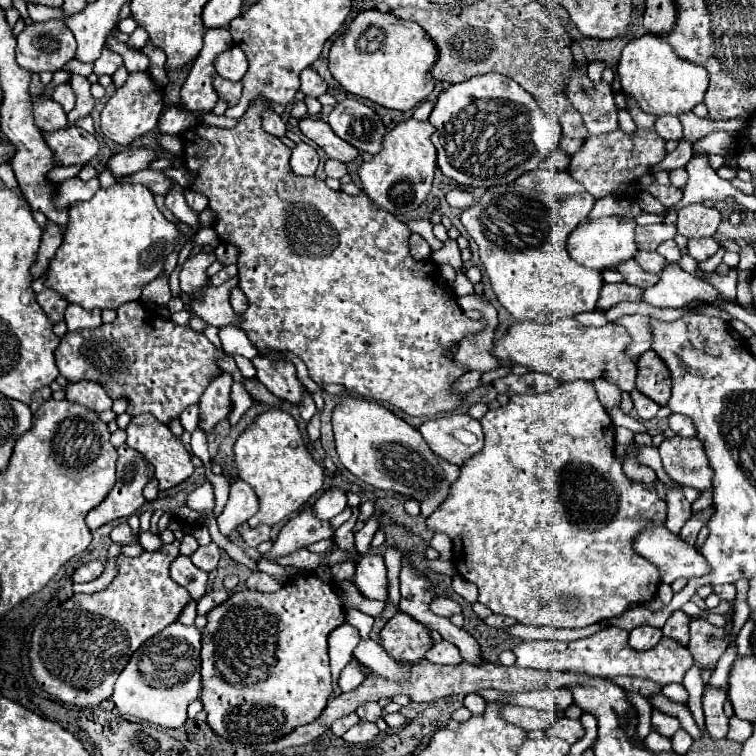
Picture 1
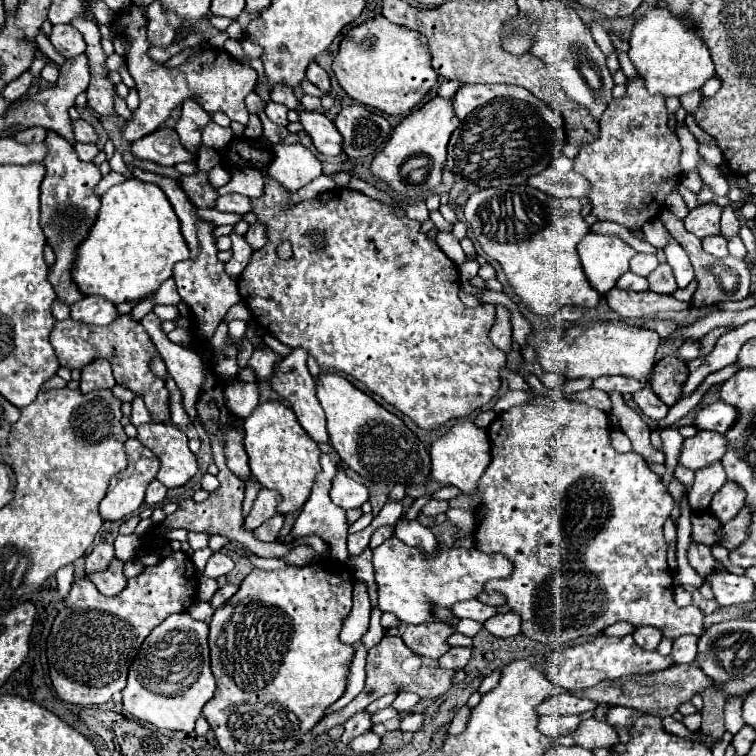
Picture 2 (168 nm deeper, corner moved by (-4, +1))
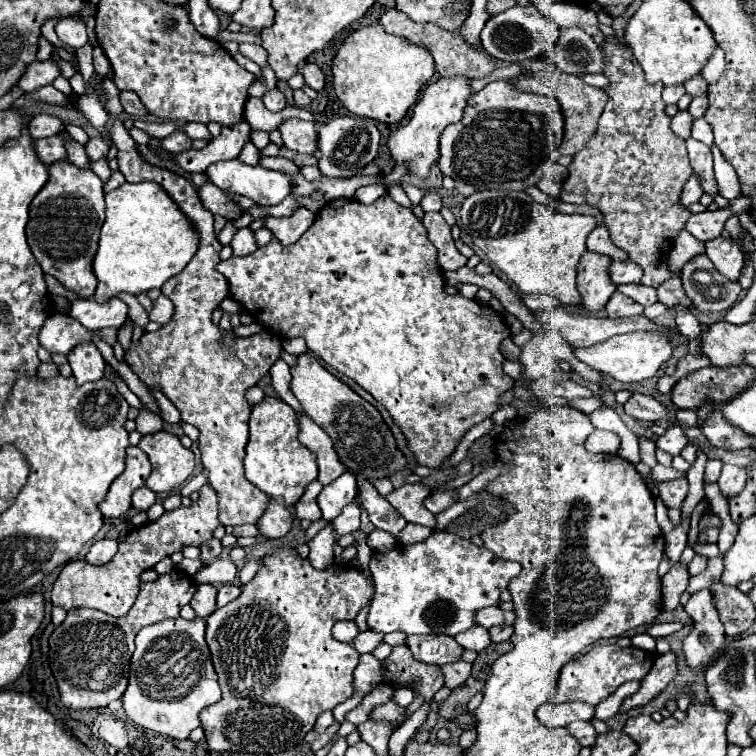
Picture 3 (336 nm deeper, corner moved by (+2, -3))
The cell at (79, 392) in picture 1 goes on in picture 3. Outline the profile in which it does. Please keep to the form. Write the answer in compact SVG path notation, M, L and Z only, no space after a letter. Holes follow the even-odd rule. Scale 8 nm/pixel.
M95 344L77 346L77 348L73 348L73 352L67 358L69 358L71 370L73 370L73 378L79 386L83 386L87 382L97 382L105 374L107 364Z

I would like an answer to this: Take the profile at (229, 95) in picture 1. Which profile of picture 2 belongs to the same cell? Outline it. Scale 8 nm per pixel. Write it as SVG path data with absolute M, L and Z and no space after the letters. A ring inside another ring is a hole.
M131 4L123 12L119 12L111 26L117 30L121 38L129 42L129 50L125 54L125 64L133 80L137 82L137 92L139 92L139 108L133 112L133 120L127 122L123 128L123 138L129 142L139 140L141 136L147 136L155 132L171 114L171 110L179 104L183 104L187 98L197 98L201 108L209 114L223 112L227 114L233 122L247 124L249 122L249 112L245 106L245 96L255 88L257 82L257 72L249 66L239 64L227 50L223 48L205 48L193 56L189 56L181 66L177 68L167 68L165 64L159 64L149 58L147 50L151 48L151 42L147 40L147 16L145 16L145 6Z

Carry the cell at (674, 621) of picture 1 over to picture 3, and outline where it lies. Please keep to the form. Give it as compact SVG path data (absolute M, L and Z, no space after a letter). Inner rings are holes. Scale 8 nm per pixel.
M667 652L667 654L657 656L653 668L643 678L643 684L641 684L639 692L635 692L633 696L625 698L625 702L621 704L621 712L627 712L631 708L643 706L649 700L653 700L663 688L667 688L667 684L675 676L677 676L677 654L675 652Z

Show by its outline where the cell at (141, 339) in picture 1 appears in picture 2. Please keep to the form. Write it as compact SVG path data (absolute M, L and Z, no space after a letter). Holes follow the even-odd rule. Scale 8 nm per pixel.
M129 314L113 320L111 326L99 326L99 328L79 324L71 318L63 320L63 322L55 322L55 328L51 330L49 340L57 352L59 364L69 370L81 370L85 364L93 362L95 358L109 360L115 380L119 384L125 384L137 396L143 396L153 420L155 422L169 420L169 392L165 388L165 382L159 380L149 368L149 360L157 354L157 348L149 340L145 328L139 322L135 322Z

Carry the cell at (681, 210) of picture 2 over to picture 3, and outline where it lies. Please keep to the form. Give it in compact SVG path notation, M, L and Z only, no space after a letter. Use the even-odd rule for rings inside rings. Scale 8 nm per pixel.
M681 230L679 236L675 236L675 238L677 240L673 242L673 248L671 248L671 254L669 254L669 262L673 262L673 264L669 264L671 266L669 270L675 272L675 274L681 274L683 264L689 262L693 256L703 254L705 246L703 246L703 242L689 236L685 230Z

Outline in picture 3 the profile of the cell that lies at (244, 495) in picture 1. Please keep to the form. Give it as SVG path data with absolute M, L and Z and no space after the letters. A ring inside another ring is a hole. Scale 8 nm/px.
M269 500L267 510L263 512L263 516L257 522L257 528L267 538L281 538L291 528L291 514L281 502Z

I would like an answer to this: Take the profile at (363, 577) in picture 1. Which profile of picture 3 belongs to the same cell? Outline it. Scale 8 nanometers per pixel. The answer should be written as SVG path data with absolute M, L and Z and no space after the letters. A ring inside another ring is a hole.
M433 532L427 540L407 546L397 546L389 552L375 552L369 562L369 570L375 580L375 596L371 602L371 610L367 616L367 624L375 632L405 632L405 634L449 634L455 636L475 624L473 612L485 606L499 604L499 594L507 588L509 580L521 572L517 562L501 560L493 556L487 548L479 548L473 542L449 534L449 532Z

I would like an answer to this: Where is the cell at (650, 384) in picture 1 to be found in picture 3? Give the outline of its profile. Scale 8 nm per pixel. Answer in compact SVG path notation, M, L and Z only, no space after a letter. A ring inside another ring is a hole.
M743 364L741 368L707 366L695 370L673 386L671 402L675 404L675 408L697 410L707 398L715 402L729 400L729 396L737 396L749 386L753 374L755 370L747 364Z

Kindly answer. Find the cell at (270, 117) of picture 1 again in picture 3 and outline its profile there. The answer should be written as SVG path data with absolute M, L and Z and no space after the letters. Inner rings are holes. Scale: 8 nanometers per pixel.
M271 90L263 96L263 104L269 112L281 112L287 104L285 104L285 96L279 90Z

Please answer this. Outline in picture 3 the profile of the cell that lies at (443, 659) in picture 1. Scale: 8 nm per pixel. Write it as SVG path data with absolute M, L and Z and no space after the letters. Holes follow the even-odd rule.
M457 660L457 662L451 662L451 664L441 666L441 672L445 676L445 686L457 688L459 684L463 684L469 678L471 664L465 662L465 660Z

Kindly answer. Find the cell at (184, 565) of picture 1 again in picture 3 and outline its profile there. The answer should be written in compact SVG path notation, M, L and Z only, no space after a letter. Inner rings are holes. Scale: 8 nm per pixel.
M197 586L197 592L193 594L193 600L191 600L191 608L197 612L199 618L207 618L211 612L215 612L215 596L217 596L217 590L215 586Z

